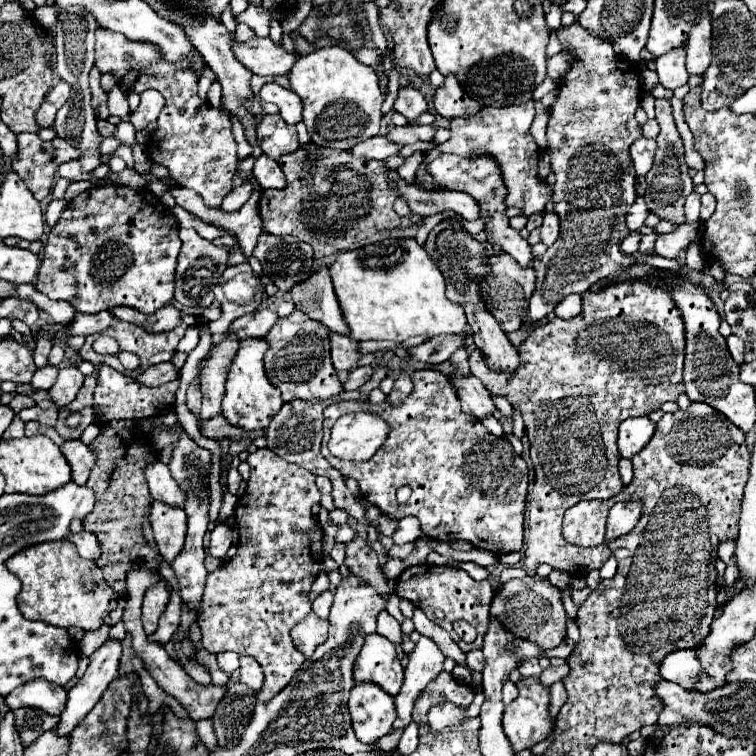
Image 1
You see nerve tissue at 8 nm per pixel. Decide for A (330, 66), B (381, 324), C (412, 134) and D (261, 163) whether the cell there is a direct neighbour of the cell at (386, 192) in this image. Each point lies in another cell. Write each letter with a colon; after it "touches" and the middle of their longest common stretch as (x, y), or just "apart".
A: touches (329, 147)
B: touches (340, 252)
C: apart
D: touches (284, 177)

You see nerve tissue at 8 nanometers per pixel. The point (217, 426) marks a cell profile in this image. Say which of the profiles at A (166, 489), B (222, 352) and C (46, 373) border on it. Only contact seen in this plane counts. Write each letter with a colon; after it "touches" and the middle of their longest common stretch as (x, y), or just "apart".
A: apart
B: touches (210, 418)
C: apart

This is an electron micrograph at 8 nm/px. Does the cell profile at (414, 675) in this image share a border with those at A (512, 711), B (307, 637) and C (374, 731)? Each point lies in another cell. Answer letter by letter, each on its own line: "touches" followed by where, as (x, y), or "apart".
A: apart
B: apart
C: touches (395, 712)

